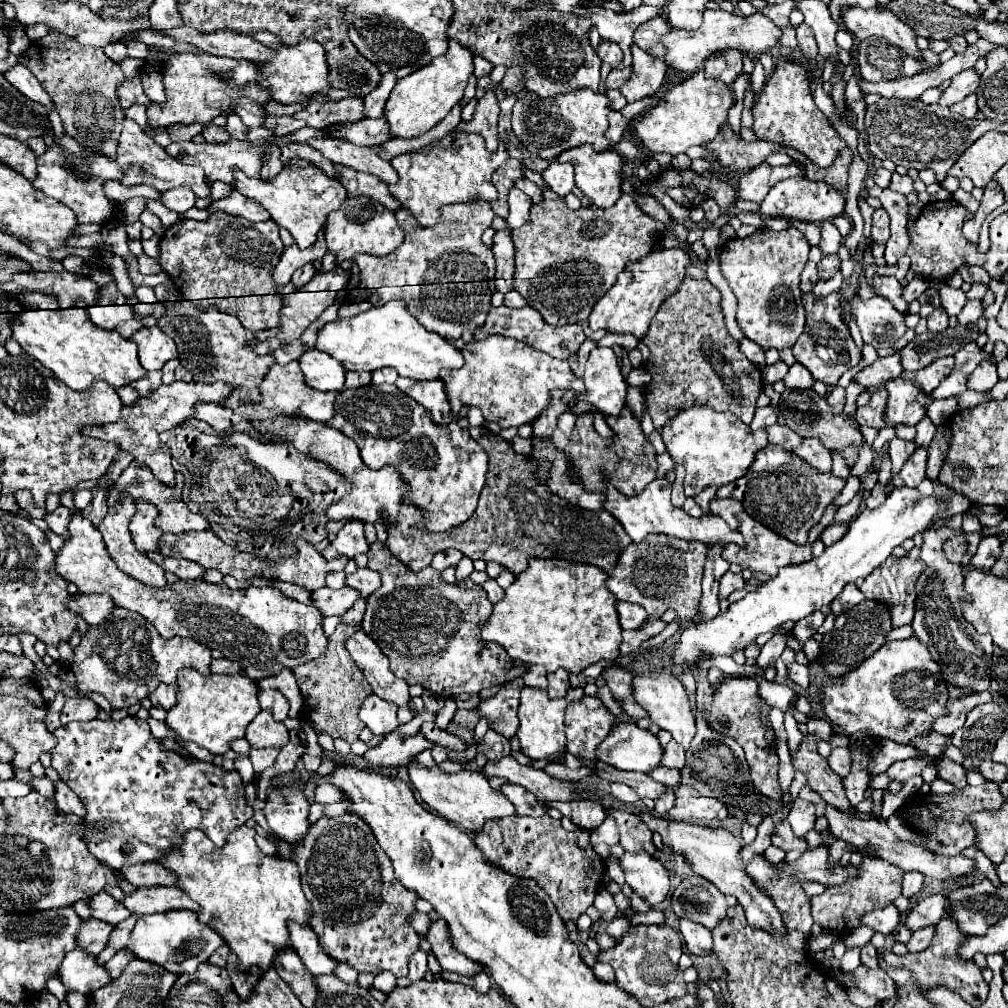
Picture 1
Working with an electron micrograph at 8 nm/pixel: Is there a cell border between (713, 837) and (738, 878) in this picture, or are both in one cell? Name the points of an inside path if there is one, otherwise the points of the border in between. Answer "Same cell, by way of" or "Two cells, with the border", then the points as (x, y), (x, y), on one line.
Same cell, by way of (721, 857)

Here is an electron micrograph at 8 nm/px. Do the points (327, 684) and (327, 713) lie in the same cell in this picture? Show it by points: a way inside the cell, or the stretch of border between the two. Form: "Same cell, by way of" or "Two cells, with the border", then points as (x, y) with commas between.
Same cell, by way of (324, 699)

